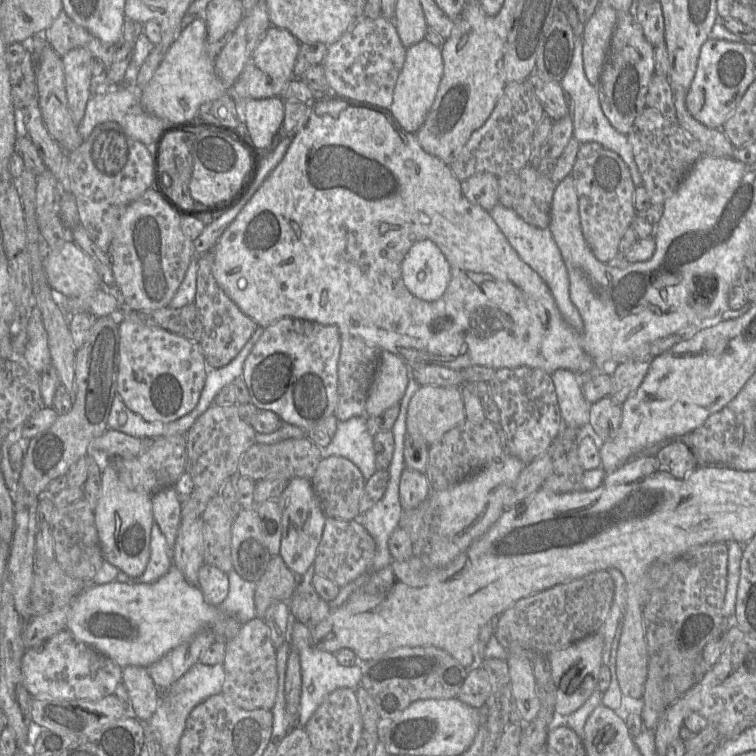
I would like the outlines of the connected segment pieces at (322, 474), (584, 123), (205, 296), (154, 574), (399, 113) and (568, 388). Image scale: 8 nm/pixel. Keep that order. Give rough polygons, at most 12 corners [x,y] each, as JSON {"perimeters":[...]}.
{"perimeters":[[[322,458],[310,481],[327,517],[358,519],[366,480]],[[582,37],[561,80],[573,100],[573,137],[617,153],[635,187],[642,178],[627,135],[611,125],[585,75]],[[197,254],[194,305],[209,369],[229,364],[258,328]],[[157,523],[151,528],[150,557],[144,573],[119,571],[120,583],[152,583],[173,565],[173,550]],[[423,39],[407,48],[389,108],[416,133],[434,103],[444,63]],[[551,374],[564,426],[589,424],[580,376]]]}

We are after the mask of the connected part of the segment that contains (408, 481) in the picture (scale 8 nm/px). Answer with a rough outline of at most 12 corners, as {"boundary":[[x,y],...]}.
{"boundary":[[407,467],[399,483],[403,511],[421,505],[431,491],[425,473]]}

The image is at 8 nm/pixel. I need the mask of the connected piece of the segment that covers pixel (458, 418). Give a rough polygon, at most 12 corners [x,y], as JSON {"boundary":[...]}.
{"boundary":[[420,386],[406,418],[431,446],[465,421],[460,387]]}

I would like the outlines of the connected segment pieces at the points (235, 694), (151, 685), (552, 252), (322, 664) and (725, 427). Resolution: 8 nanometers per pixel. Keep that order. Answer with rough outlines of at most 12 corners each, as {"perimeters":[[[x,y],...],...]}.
{"perimeters":[[[261,618],[226,641],[222,693],[272,710],[277,648]],[[147,667],[123,668],[129,712],[142,723],[159,705],[161,690]],[[512,208],[489,214],[519,257],[545,281],[565,322],[581,334],[567,267],[550,229]],[[292,620],[300,657],[298,726],[305,727],[338,688],[361,686],[362,665],[341,665],[311,642],[311,626]],[[725,406],[681,439],[699,465],[730,466],[740,415]]]}

